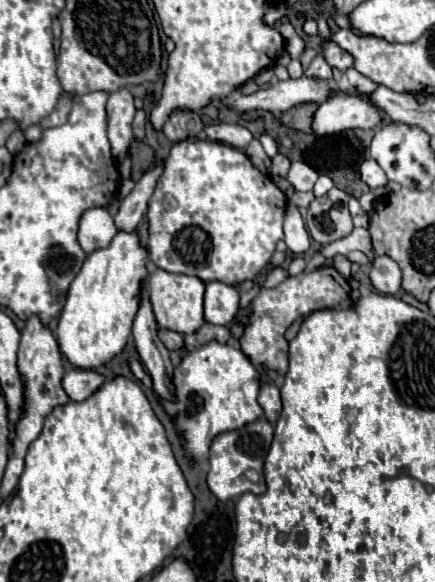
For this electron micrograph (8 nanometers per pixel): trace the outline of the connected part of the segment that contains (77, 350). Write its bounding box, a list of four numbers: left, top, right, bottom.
[57,232,149,370]

